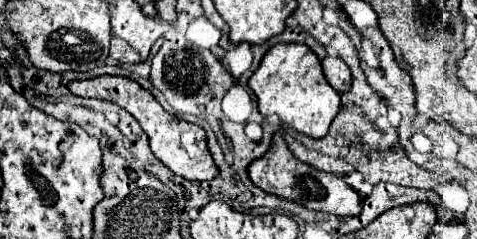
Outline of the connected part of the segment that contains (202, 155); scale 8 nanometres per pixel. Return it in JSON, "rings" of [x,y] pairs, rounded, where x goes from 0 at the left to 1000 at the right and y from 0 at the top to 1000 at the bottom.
{"rings":[[[203,318],[191,335],[153,335],[140,351],[145,377],[161,402],[178,410],[208,410],[208,418],[229,418],[241,427],[245,444],[262,452],[270,477],[287,494],[304,561],[312,569],[312,611],[321,644],[371,736],[384,736],[388,753],[400,762],[426,762],[426,753],[447,753],[455,736],[455,695],[434,628],[434,577],[421,527],[375,502],[371,485],[350,477],[338,435],[321,410],[317,385],[296,368],[283,335],[258,326],[258,318]]]}

